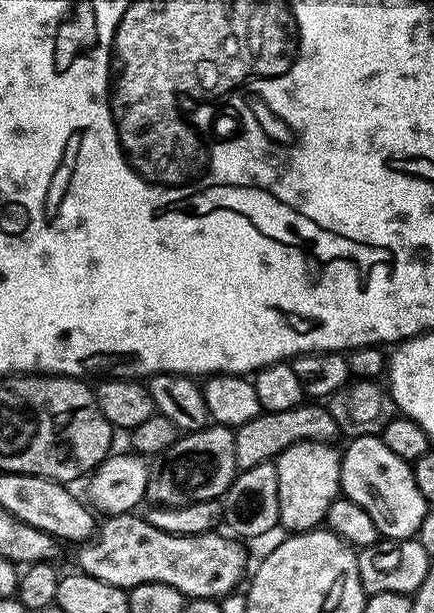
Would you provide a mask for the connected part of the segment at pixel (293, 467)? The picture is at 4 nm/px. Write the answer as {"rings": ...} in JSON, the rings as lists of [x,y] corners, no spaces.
{"rings":[[[329,441],[292,443],[274,461],[276,483],[280,487],[281,528],[290,533],[308,533],[325,522],[328,507],[340,496],[342,454]]]}

